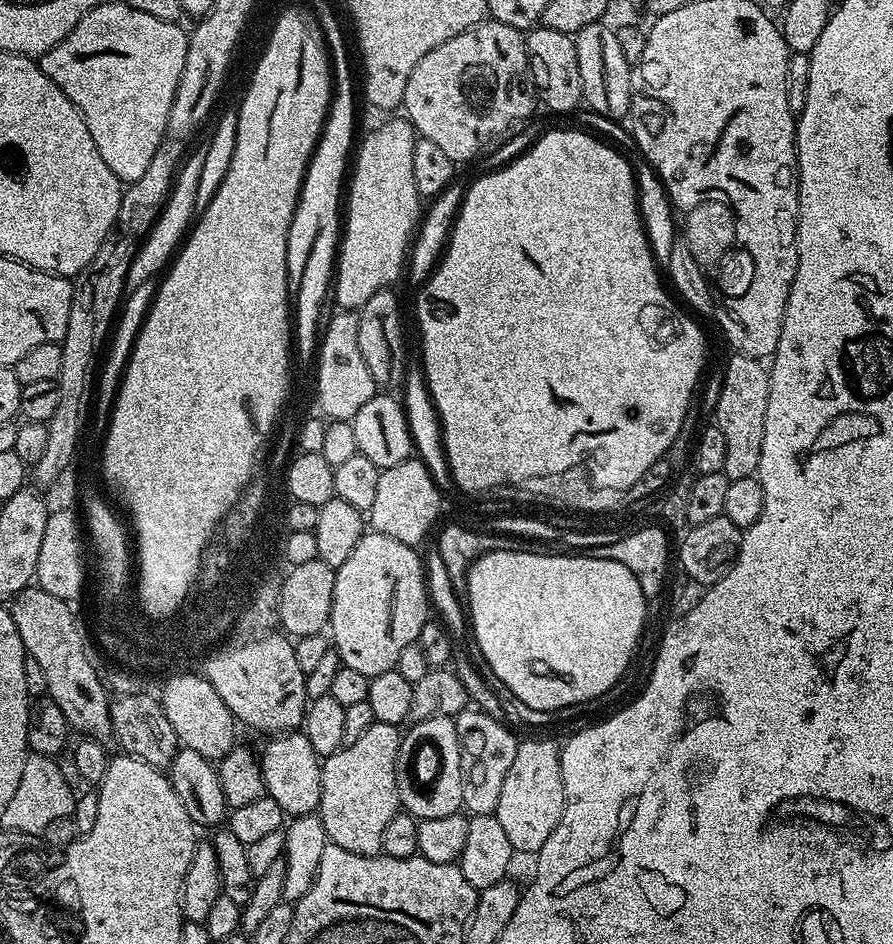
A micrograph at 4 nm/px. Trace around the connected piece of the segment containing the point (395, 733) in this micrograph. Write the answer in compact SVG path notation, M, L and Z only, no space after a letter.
M373 722L353 745L343 745L323 757L322 794L318 815L329 841L350 854L375 856L382 846L382 830L401 811L396 785L396 759L400 753L401 729L395 724Z

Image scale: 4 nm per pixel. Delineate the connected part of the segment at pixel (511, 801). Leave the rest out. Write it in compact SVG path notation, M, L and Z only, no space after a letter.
M521 739L517 743L514 762L506 773L506 782L502 782L502 794L498 794L498 806L494 813L506 838L510 838L513 853L539 853L562 818L564 787L560 749L561 745L552 740Z

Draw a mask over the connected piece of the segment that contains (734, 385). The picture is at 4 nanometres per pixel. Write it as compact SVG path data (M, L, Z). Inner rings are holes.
M732 354L722 370L721 393L714 409L714 427L726 438L724 477L737 480L756 476L762 458L762 434L766 434L766 402L770 398L769 369L753 356Z

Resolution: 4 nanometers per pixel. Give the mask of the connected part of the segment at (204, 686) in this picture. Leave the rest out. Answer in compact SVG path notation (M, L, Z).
M180 672L172 676L158 692L160 705L164 707L166 718L170 718L170 726L174 726L177 741L183 747L202 754L202 758L213 762L220 761L232 748L237 747L236 728L238 721L232 711L218 698L218 690L203 675L192 672Z

